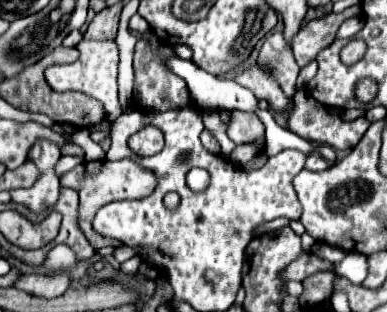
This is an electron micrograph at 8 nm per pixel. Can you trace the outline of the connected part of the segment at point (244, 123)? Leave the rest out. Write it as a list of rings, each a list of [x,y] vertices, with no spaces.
[[[232,110],[230,112],[230,124],[228,124],[228,136],[232,142],[242,144],[242,142],[254,142],[264,136],[264,124],[260,118],[252,112],[240,112]]]

